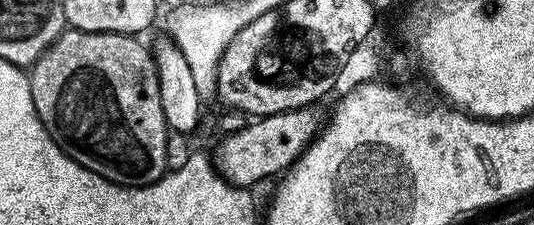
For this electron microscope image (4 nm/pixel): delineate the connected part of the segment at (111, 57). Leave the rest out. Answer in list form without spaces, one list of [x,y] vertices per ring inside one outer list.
[[[65,29],[59,34],[46,49],[40,53],[37,62],[33,62],[28,74],[30,84],[30,96],[34,100],[34,108],[37,116],[42,120],[48,135],[64,149],[65,154],[72,157],[75,162],[82,164],[90,172],[102,176],[111,182],[117,182],[119,186],[149,186],[163,178],[168,170],[166,162],[166,144],[168,136],[168,121],[162,112],[162,92],[158,84],[158,68],[151,49],[148,50],[140,43],[139,37],[130,34],[103,34],[102,32],[90,32],[89,30]]]

